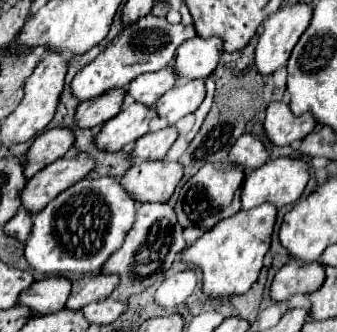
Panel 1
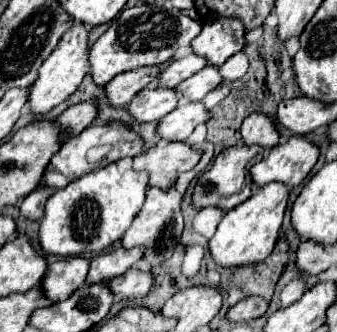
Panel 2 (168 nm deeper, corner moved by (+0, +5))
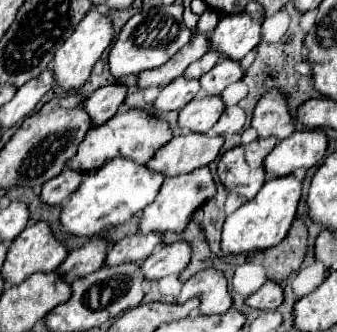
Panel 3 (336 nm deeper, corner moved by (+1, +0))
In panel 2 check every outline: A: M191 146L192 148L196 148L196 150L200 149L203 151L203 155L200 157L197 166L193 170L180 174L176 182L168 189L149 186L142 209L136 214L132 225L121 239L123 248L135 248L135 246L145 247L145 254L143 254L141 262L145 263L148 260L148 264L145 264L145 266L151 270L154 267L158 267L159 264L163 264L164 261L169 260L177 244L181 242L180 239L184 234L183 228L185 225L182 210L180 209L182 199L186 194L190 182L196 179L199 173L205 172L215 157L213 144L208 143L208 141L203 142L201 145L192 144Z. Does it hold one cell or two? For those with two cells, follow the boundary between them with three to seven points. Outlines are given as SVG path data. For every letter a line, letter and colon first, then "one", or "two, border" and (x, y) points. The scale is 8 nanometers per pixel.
A: one

